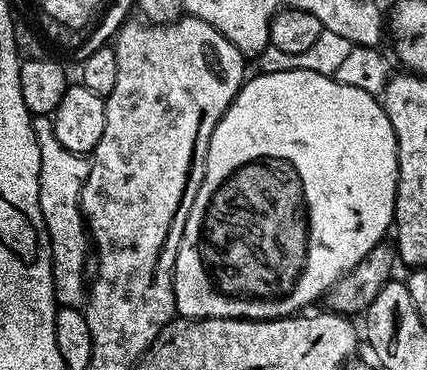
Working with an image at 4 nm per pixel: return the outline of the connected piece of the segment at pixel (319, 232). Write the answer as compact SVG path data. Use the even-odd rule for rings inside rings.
M287 70L275 74L258 72L250 76L241 90L237 92L237 98L229 104L229 110L219 119L215 131L211 135L211 143L207 147L207 163L203 183L195 195L195 203L191 203L191 215L187 215L187 223L183 227L183 239L179 239L179 251L175 255L175 267L173 268L173 294L175 295L175 309L183 317L246 317L256 321L276 319L276 317L291 317L300 314L312 301L320 302L329 289L345 273L350 273L363 258L373 250L376 245L386 240L385 232L390 232L395 221L395 210L397 207L397 136L391 127L391 123L385 114L385 106L376 96L368 94L367 91L359 90L357 87L345 86L334 80L332 76L325 76L313 70Z

